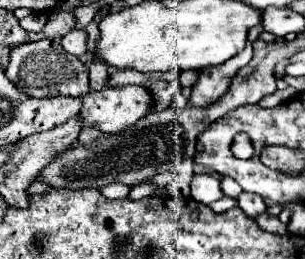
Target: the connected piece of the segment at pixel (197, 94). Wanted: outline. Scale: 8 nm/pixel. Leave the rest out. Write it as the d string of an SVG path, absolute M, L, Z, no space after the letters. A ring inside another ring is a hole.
M255 25L249 31L249 45L245 45L245 49L241 53L237 53L237 57L233 57L233 61L225 61L225 65L217 65L213 69L199 69L197 71L199 73L197 85L193 85L191 99L189 99L193 105L215 103L227 93L233 75L251 61L251 57L253 57L251 45L253 45L253 39L257 39L257 35L261 31L263 31L261 25Z

